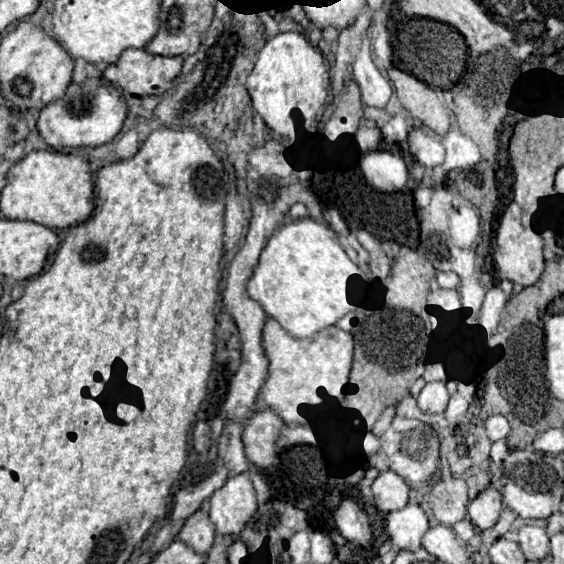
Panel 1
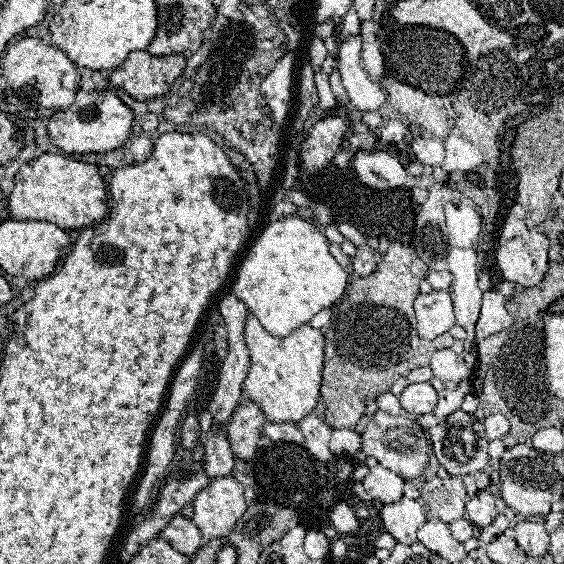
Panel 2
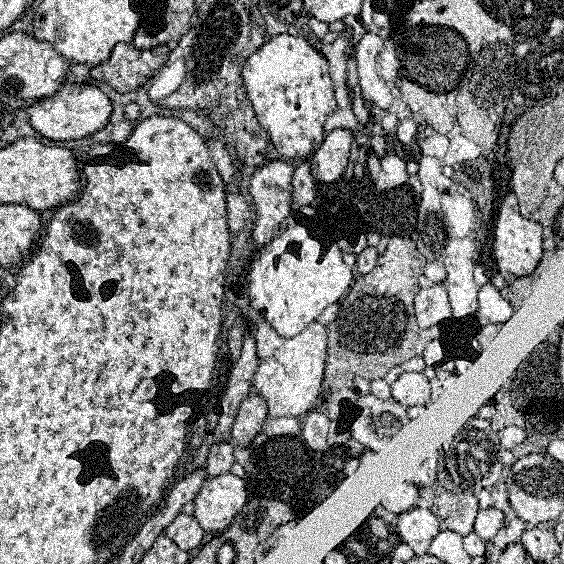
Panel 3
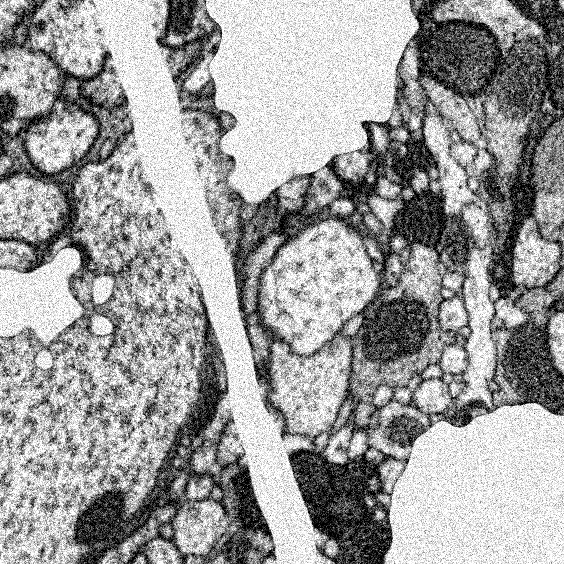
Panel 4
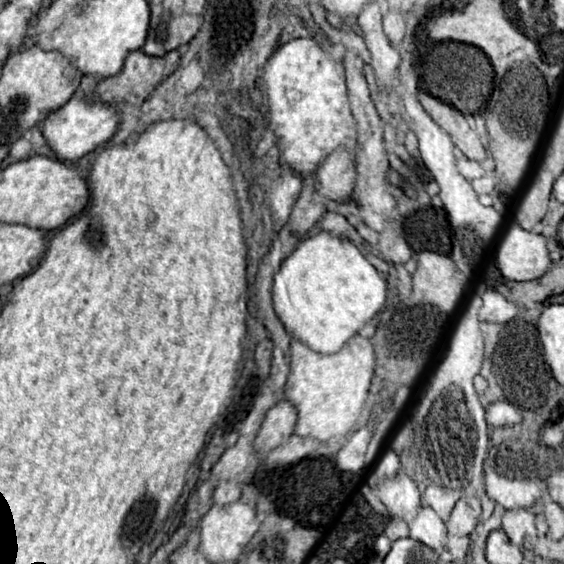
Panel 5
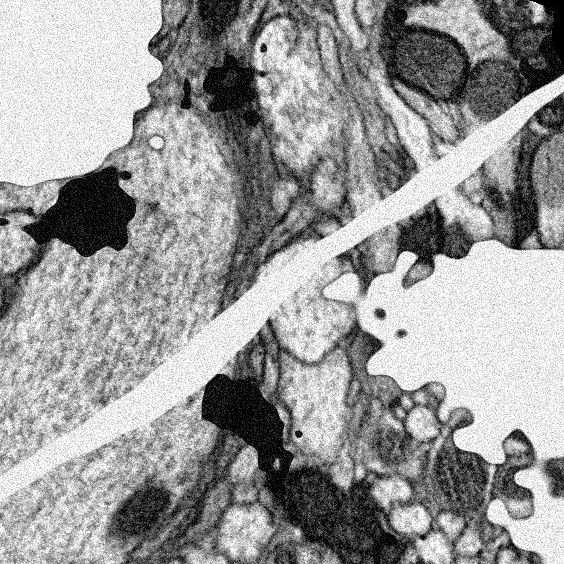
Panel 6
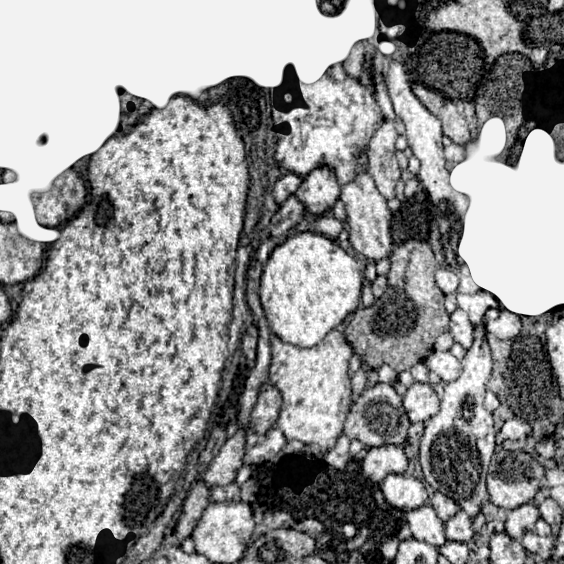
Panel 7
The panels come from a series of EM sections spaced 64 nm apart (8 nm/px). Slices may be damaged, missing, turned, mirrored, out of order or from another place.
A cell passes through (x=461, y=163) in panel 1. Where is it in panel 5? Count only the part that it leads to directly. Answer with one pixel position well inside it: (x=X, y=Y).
(x=484, y=186)

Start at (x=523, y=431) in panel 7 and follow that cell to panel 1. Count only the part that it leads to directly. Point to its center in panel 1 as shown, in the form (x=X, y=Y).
(x=497, y=427)

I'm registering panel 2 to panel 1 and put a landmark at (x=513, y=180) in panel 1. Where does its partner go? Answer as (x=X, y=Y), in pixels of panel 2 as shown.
(x=516, y=181)

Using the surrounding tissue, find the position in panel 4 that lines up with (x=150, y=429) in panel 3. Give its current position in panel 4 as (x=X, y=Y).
(x=135, y=441)

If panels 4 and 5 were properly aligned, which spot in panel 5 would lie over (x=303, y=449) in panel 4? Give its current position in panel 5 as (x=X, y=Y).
(x=313, y=451)

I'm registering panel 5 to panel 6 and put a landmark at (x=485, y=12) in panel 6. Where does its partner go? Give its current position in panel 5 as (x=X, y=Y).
(x=511, y=18)

